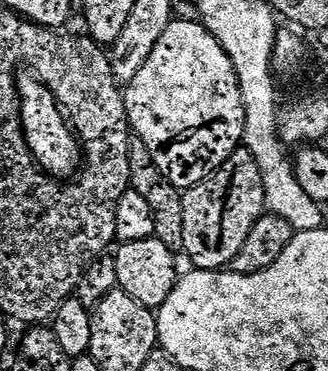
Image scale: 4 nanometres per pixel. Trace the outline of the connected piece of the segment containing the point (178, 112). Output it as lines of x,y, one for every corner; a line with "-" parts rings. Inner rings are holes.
174,18
125,90
129,126
135,129
136,138
141,138
145,147
155,147
157,131
185,129
187,121
175,123
175,119
197,117
197,113
203,111
203,105
205,109
213,109
213,113
244,113
243,103
233,103
233,99
240,97
241,87
232,57
203,23
-
205,43
209,43
213,51
205,51
-
223,95
229,97
229,107
221,107
-
167,119
173,119
173,123
167,123

